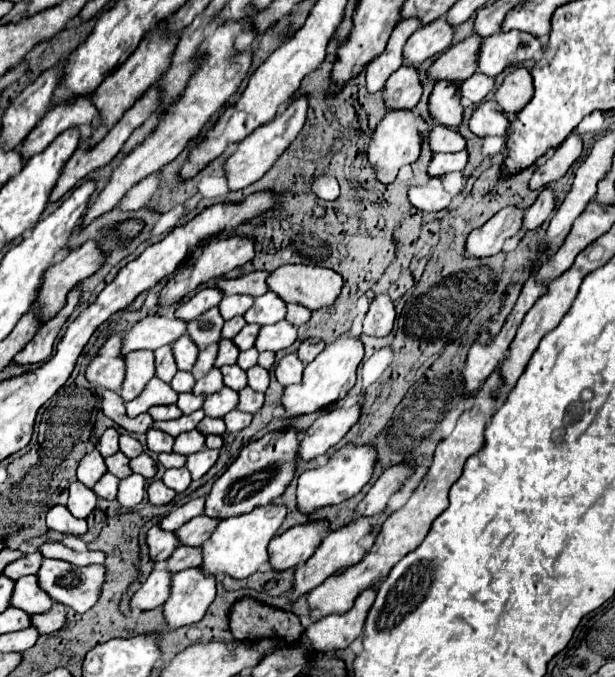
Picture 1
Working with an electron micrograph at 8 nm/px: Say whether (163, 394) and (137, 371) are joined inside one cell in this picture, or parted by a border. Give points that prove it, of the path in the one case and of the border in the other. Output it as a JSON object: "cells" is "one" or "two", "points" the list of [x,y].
{"cells":"two","points":[[125,402],[132,401],[135,397],[138,397],[143,392],[145,385],[156,376]]}

